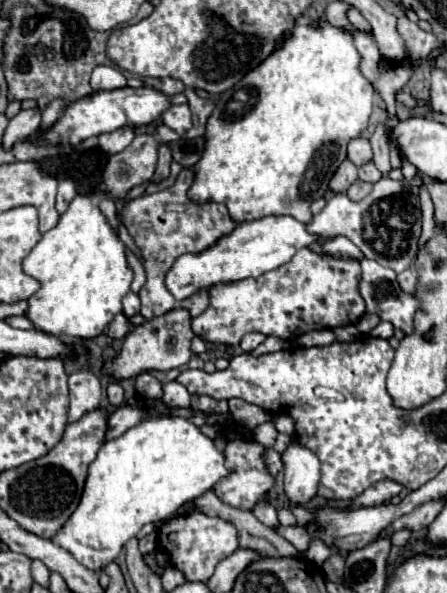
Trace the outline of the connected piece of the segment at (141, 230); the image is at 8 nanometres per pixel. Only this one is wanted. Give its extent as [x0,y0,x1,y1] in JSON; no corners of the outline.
[122,168,238,320]

